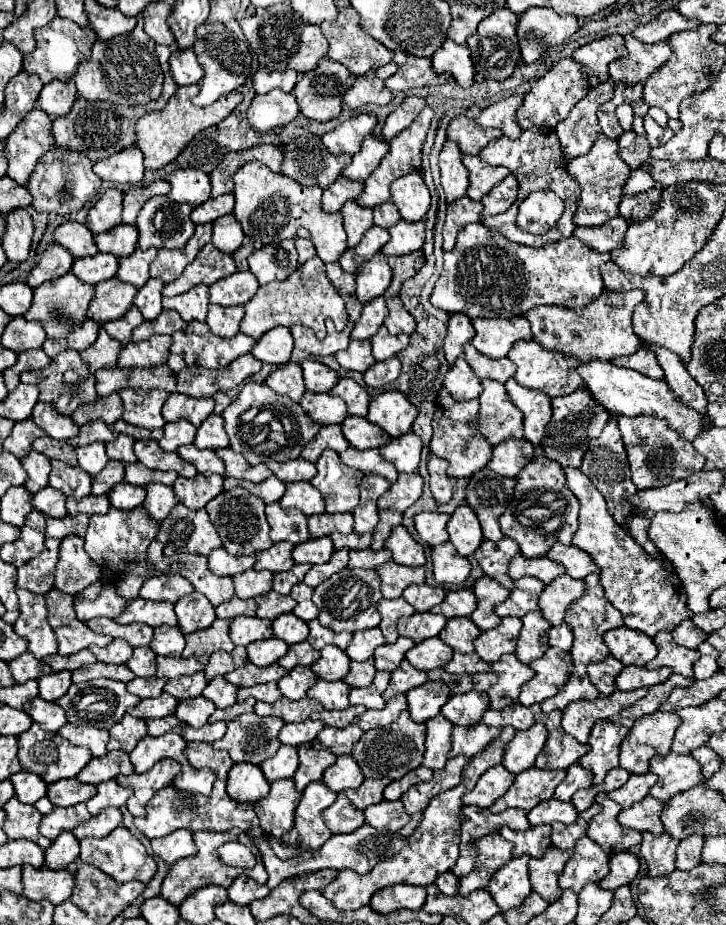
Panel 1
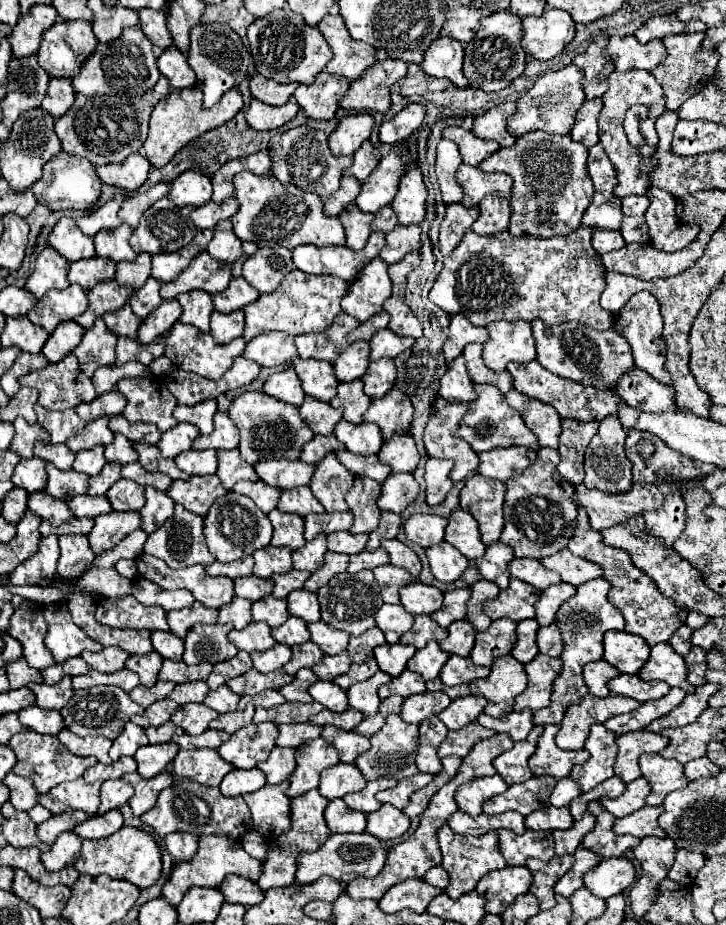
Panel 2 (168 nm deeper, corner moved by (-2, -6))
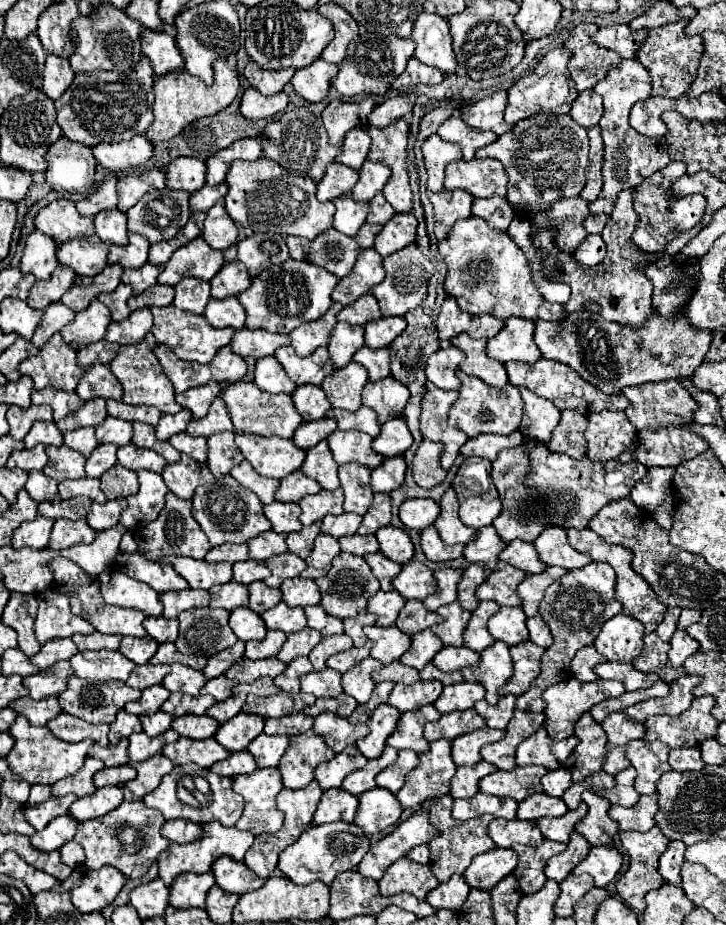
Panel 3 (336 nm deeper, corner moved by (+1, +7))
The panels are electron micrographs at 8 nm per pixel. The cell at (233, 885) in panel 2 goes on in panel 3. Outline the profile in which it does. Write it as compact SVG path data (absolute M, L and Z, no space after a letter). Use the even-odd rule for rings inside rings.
M218 859L218 863L212 867L212 873L218 887L236 895L244 895L264 885L262 877L254 875L254 871L250 871L244 863L238 863L234 859Z

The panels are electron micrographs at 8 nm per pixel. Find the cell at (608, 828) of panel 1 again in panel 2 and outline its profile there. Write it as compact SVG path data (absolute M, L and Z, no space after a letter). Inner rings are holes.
M599 800L595 802L589 802L589 808L587 808L595 818L595 828L583 838L583 846L597 852L599 856L603 858L609 858L609 856L623 856L627 850L631 848L637 848L637 844L641 842L639 838L631 836L631 834L625 834L625 836L617 836L613 832L613 822L615 822L615 816L611 812L607 812L603 808L603 804Z

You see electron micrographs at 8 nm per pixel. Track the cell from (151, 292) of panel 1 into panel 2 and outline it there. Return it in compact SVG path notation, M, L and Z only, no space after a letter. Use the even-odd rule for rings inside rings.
M149 278L143 288L133 292L133 296L129 300L129 306L141 320L145 320L145 316L149 316L149 312L153 312L153 308L157 308L157 304L163 302L163 298L159 296L161 286L163 284L159 280Z

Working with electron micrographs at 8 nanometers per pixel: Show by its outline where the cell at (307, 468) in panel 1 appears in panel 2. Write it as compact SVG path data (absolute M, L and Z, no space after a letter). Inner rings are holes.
M269 460L269 462L261 462L255 466L259 478L275 488L281 490L289 490L289 488L299 488L299 486L307 486L315 466L305 464L301 460L289 462L289 460Z

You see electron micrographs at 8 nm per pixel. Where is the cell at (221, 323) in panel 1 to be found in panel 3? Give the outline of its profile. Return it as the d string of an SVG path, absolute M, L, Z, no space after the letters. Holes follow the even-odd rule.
M236 297L210 299L206 305L204 317L216 329L222 329L222 327L242 329L244 327L244 307L240 305Z

